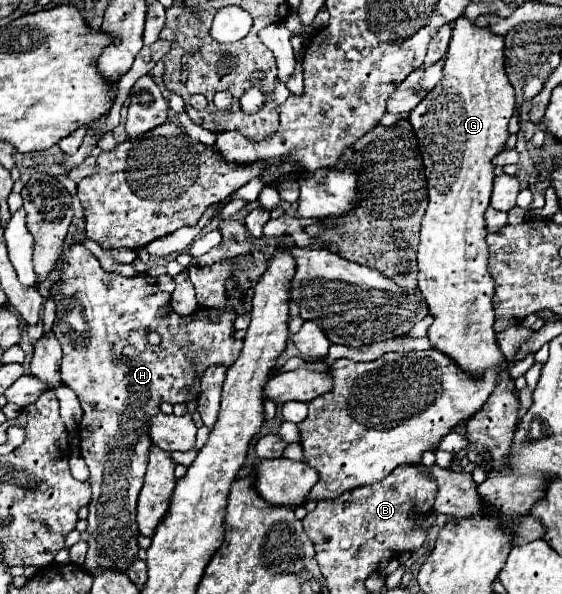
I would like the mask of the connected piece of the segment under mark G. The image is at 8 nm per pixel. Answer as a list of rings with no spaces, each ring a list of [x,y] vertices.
[[[458,17],[456,23],[454,23],[454,31],[452,31],[452,39],[450,39],[450,45],[448,45],[448,57],[446,57],[446,69],[444,69],[444,79],[440,85],[436,85],[428,95],[426,99],[420,101],[420,105],[414,107],[414,111],[410,113],[410,123],[414,127],[414,133],[418,137],[418,145],[422,149],[422,159],[424,159],[424,169],[426,169],[426,177],[428,177],[428,193],[430,193],[430,203],[428,203],[428,209],[424,213],[424,219],[422,219],[422,229],[420,229],[420,245],[418,245],[418,289],[424,297],[424,301],[428,303],[428,311],[430,315],[434,317],[434,323],[430,325],[428,329],[428,339],[430,343],[442,351],[444,355],[448,355],[468,377],[472,379],[482,379],[484,373],[488,369],[498,369],[498,381],[496,381],[496,387],[494,391],[490,393],[488,401],[464,423],[464,437],[468,439],[468,461],[474,463],[476,467],[484,467],[488,473],[490,471],[496,471],[500,467],[506,467],[510,463],[510,447],[512,447],[512,437],[514,437],[514,431],[516,431],[516,425],[518,425],[518,409],[520,409],[520,401],[518,401],[518,395],[516,395],[516,387],[514,387],[514,381],[508,373],[508,361],[504,359],[500,347],[498,347],[498,341],[496,341],[496,333],[492,329],[494,325],[494,305],[492,305],[492,297],[494,297],[494,279],[490,275],[490,269],[488,269],[488,243],[486,243],[486,219],[484,219],[484,211],[490,203],[490,193],[492,193],[492,181],[494,181],[494,163],[492,159],[504,149],[506,145],[506,139],[510,137],[508,133],[508,121],[510,117],[514,115],[514,87],[510,85],[506,73],[504,73],[504,39],[502,37],[494,37],[494,33],[490,33],[488,29],[478,29],[472,21],[468,21],[466,17]]]

